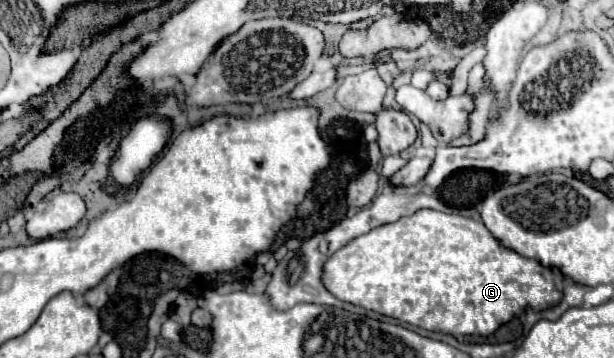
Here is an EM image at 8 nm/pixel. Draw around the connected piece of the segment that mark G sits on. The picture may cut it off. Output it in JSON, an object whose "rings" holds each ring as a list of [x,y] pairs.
{"rings":[[[419,209],[395,223],[379,225],[369,233],[355,237],[325,261],[321,281],[327,291],[341,301],[453,337],[491,335],[511,317],[525,311],[525,307],[541,311],[557,305],[563,293],[563,275],[559,271],[545,269],[535,259],[505,249],[491,237],[481,221],[435,209]]]}

